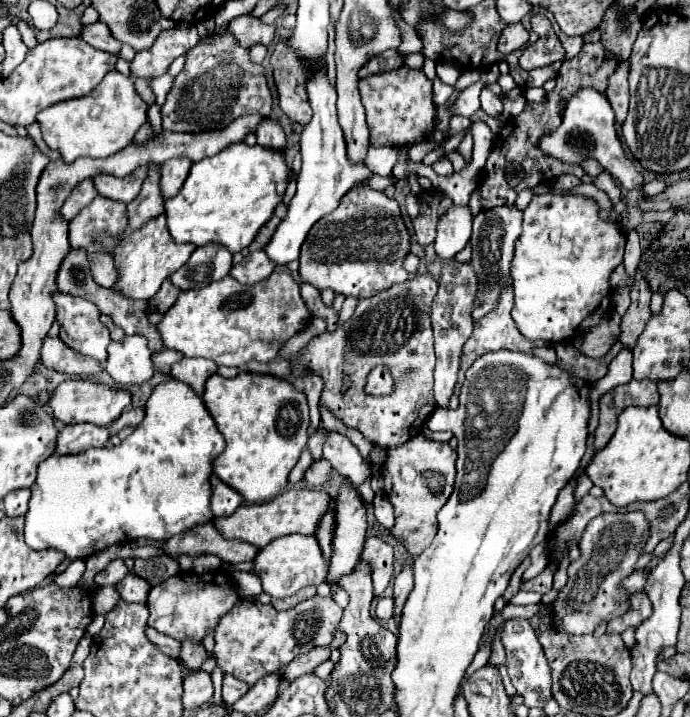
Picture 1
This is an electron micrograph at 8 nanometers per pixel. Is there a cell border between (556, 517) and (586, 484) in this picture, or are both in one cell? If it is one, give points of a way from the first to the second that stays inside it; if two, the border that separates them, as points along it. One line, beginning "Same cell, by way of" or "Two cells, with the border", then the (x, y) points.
Two cells, with the border (575, 505), (574, 492), (576, 490), (576, 486), (578, 483), (579, 473)

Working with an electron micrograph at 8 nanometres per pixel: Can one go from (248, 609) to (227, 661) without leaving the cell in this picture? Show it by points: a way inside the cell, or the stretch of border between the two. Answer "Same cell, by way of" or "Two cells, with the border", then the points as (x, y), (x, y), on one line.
Same cell, by way of (241, 657)

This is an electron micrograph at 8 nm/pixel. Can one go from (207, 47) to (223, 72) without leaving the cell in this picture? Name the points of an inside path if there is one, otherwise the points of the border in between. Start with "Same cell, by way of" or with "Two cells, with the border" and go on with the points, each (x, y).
Same cell, by way of (223, 58)

